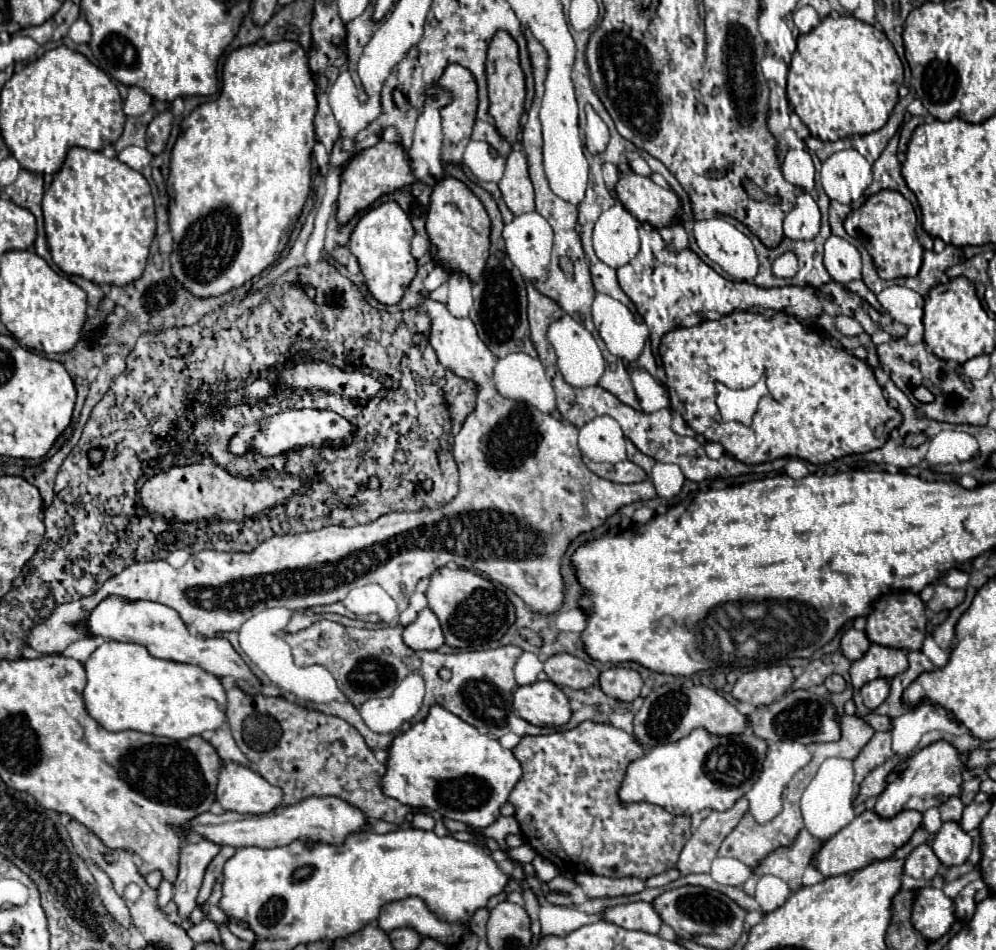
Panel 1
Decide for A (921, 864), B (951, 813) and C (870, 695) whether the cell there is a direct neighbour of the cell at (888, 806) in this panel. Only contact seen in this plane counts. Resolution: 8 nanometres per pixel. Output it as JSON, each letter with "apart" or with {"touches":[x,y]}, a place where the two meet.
{"A":"apart","B":{"touches":[948,798]},"C":"apart"}

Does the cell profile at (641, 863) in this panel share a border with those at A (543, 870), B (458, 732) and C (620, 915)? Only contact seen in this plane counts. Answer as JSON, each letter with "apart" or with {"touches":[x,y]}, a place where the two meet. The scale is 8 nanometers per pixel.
{"A":{"touches":[549,862]},"B":{"touches":[521,775]},"C":"apart"}

